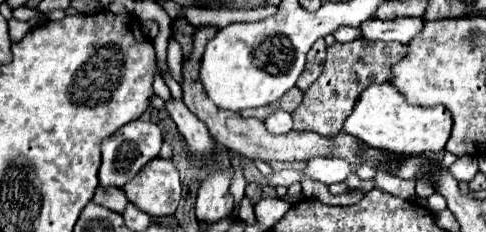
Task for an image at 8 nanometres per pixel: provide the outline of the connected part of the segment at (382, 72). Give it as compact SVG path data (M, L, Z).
M365 38L333 44L327 48L327 58L321 76L305 90L301 106L293 112L293 130L295 132L317 132L323 136L337 136L343 130L345 118L351 114L361 92L373 84L391 82L391 68L407 52L405 44L399 42L371 42Z

